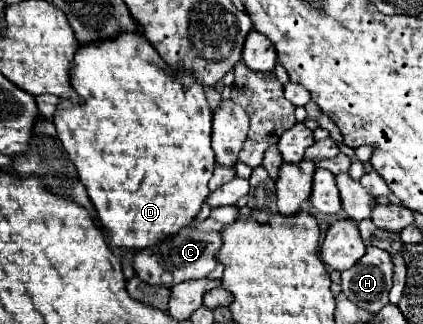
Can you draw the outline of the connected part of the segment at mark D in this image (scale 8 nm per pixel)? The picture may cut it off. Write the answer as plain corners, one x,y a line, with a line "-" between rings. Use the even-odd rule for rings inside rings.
135,30
115,36
115,40
103,40
103,44
79,46
71,64
69,82
83,98
83,104
61,100
53,124
97,208
101,224
109,234
109,244
141,250
165,238
167,230
179,232
191,224
209,196
207,182
215,168
211,148
213,112
201,84
195,84
191,72
169,68
143,32

